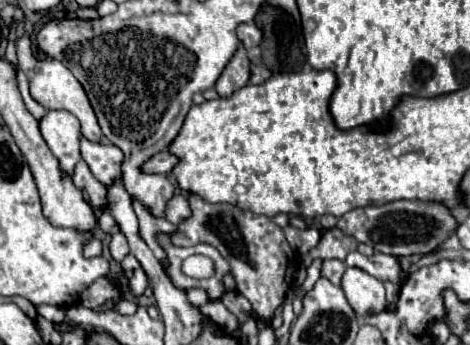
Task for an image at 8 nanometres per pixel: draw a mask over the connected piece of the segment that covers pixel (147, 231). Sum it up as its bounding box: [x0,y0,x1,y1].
[133,201,177,261]

